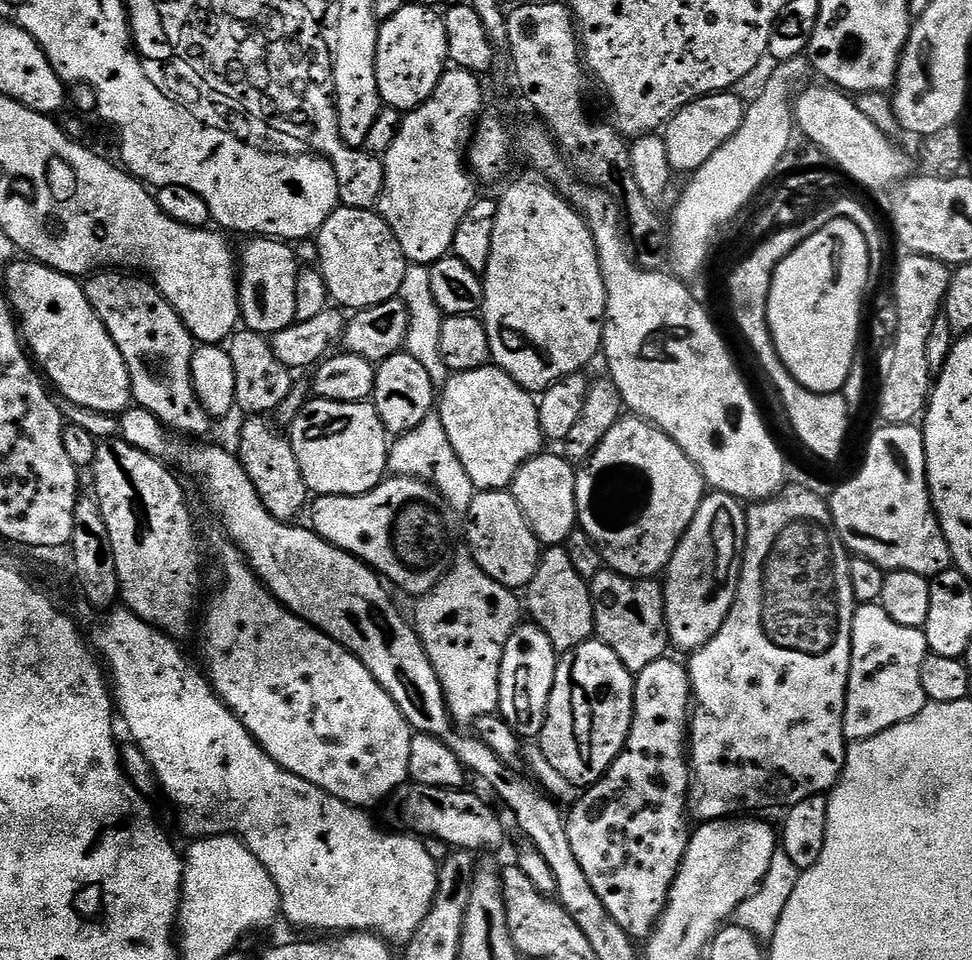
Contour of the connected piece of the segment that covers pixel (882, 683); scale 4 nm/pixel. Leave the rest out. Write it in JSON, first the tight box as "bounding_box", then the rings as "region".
{"bounding_box":[844,603,929,742],"region":[[[879,603],[861,604],[857,607],[855,614],[852,616],[852,657],[850,658],[850,674],[848,675],[848,693],[846,694],[846,706],[844,707],[844,739],[848,742],[874,738],[874,734],[882,734],[882,730],[890,730],[890,726],[898,726],[910,718],[914,718],[929,704],[928,695],[922,690],[922,662],[929,656],[928,643],[924,637],[923,631],[919,628],[910,626],[898,626],[886,610],[882,610]]]}

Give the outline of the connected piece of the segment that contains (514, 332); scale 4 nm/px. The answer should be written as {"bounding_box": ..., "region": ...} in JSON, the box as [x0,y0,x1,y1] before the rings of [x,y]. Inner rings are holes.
{"bounding_box":[482,170,606,394],"region":[[[536,170],[524,172],[516,176],[504,188],[504,193],[498,196],[496,205],[498,214],[494,218],[494,242],[490,242],[490,262],[482,273],[484,281],[484,306],[482,319],[486,326],[486,334],[490,338],[490,350],[495,367],[500,368],[514,378],[523,388],[533,394],[543,393],[545,388],[556,384],[564,376],[575,376],[585,371],[584,367],[592,359],[599,357],[604,343],[604,311],[606,310],[606,286],[602,278],[602,270],[596,253],[596,243],[592,237],[592,231],[584,217],[564,199],[559,191],[556,192],[543,180],[541,173]]]}

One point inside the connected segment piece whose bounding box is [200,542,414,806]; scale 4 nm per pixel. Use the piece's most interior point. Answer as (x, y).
(312, 707)

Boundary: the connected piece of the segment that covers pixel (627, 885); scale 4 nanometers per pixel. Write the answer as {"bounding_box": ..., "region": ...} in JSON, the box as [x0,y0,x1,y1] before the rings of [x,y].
{"bounding_box":[566,659,694,942],"region":[[[668,659],[650,662],[650,666],[635,673],[634,710],[628,741],[618,759],[608,767],[608,773],[585,791],[588,793],[566,816],[570,847],[574,858],[578,858],[578,866],[582,866],[582,874],[586,874],[586,882],[594,886],[594,894],[602,898],[602,906],[606,906],[610,918],[636,942],[647,941],[660,921],[690,835],[690,817],[686,811],[690,760],[686,755],[686,737],[690,732],[690,705],[694,697],[687,667]]]}

